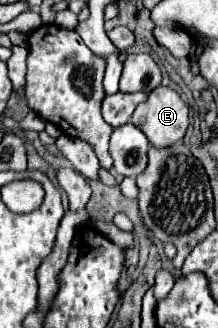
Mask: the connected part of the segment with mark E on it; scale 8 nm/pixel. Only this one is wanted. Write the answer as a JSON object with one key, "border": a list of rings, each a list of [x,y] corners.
{"border":[[[156,87],[132,115],[132,123],[148,137],[154,147],[170,147],[188,129],[188,105],[170,87]]]}

